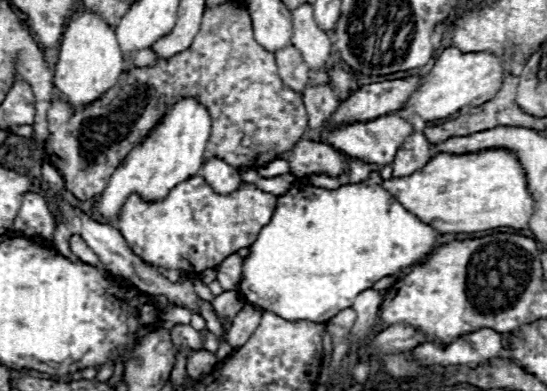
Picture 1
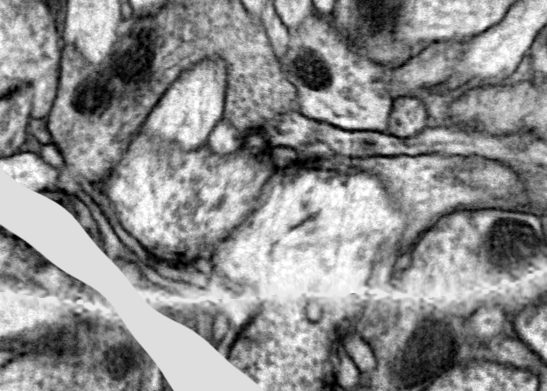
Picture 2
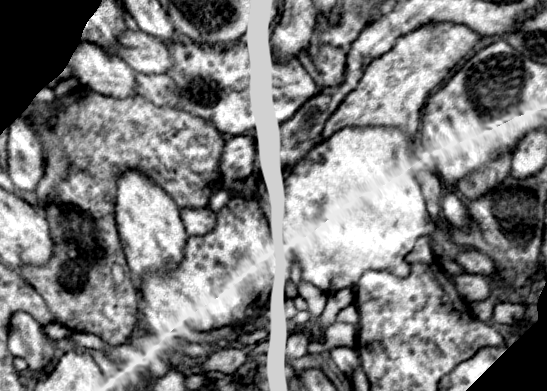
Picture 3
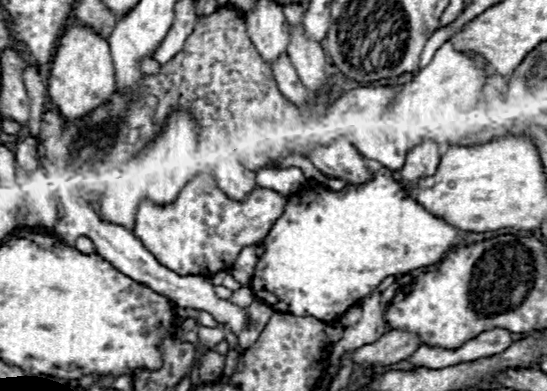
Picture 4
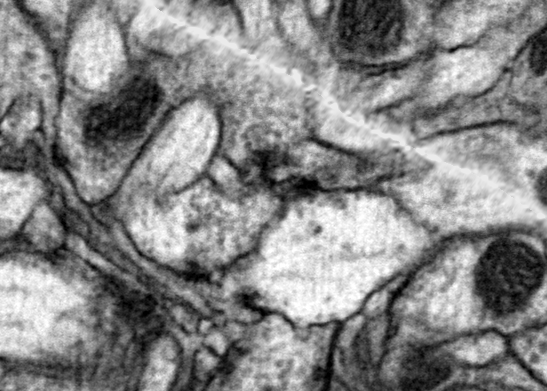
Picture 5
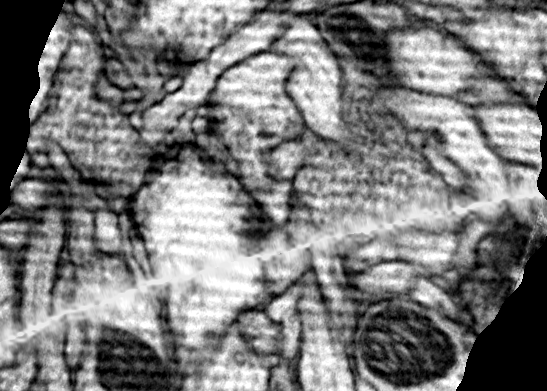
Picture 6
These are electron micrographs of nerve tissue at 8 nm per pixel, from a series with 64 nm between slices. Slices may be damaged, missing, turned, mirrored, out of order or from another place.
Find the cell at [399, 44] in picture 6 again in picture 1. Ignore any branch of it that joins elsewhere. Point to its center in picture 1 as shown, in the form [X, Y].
[90, 61]

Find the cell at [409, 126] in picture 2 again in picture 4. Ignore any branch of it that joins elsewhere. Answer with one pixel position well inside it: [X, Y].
[420, 161]

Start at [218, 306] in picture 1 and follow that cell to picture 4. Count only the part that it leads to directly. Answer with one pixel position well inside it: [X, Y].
[243, 298]

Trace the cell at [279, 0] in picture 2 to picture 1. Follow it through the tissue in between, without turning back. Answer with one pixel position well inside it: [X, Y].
[314, 43]

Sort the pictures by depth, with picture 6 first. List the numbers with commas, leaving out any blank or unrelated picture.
6, 4, 1, 5, 3, 2

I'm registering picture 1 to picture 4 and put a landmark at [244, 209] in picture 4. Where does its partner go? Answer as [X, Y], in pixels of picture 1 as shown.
[236, 211]

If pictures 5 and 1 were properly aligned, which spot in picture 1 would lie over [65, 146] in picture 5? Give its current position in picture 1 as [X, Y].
[56, 142]

